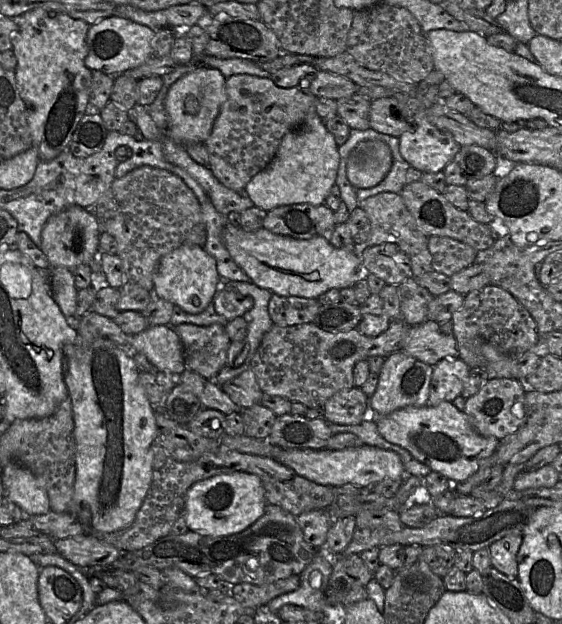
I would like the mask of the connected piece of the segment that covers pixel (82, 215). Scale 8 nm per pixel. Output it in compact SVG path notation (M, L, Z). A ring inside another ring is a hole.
M73 205L53 214L41 233L41 249L46 255L50 268L71 269L80 264L91 264L99 254L98 243L101 227L94 213Z

